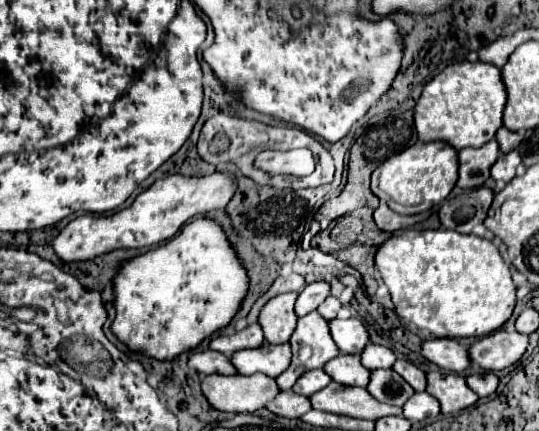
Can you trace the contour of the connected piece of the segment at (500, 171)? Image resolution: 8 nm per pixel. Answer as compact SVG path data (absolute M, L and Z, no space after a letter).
M510 151L506 155L500 155L492 167L492 179L502 181L502 183L512 181L518 165L520 165L520 153L518 151Z

